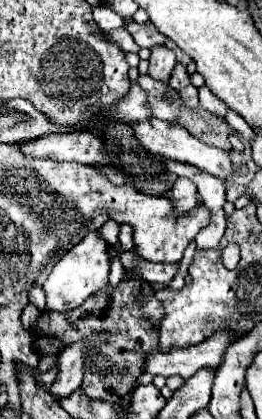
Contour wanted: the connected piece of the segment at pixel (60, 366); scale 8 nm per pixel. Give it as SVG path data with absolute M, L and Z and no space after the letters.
M71 345L57 359L55 365L59 373L57 373L57 379L49 387L49 393L53 395L55 401L61 397L69 397L75 389L79 389L83 373L85 373L83 365L85 365L87 351L89 351L89 345Z

